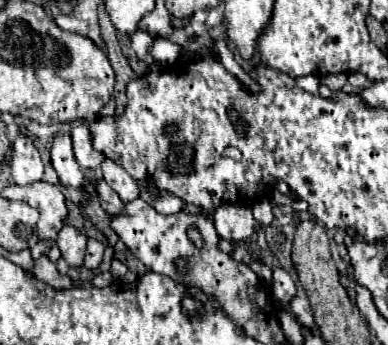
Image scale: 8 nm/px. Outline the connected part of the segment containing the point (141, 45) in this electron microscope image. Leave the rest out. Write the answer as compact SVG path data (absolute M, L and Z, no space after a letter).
M135 31L135 33L131 35L131 43L133 43L133 49L135 49L135 53L137 53L139 59L143 59L145 63L153 63L153 59L149 57L149 47L151 47L151 43L153 43L153 37L151 37L149 33L145 33L145 31Z

